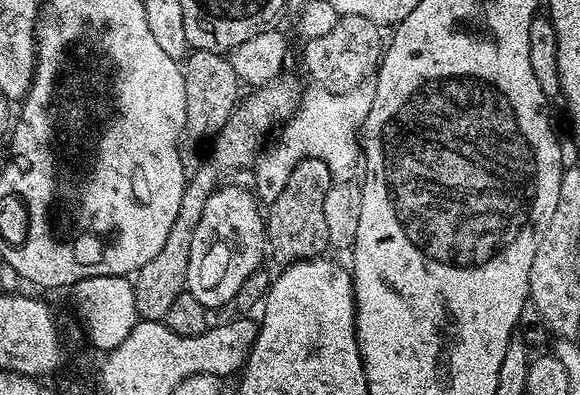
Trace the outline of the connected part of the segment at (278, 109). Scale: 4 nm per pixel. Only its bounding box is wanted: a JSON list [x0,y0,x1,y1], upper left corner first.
[133,73,304,320]

